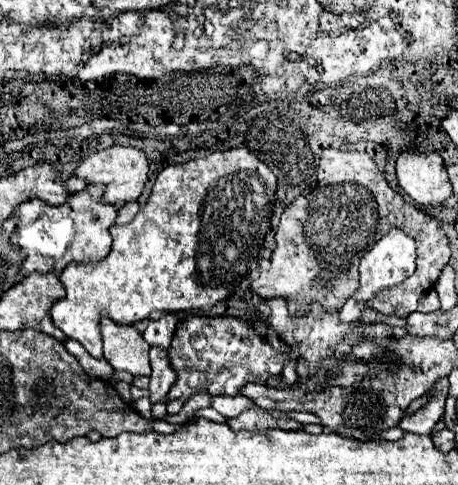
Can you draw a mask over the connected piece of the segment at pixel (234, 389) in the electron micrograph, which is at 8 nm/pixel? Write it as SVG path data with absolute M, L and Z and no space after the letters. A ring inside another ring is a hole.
M188 317L178 323L168 359L176 371L176 383L164 401L152 406L153 418L162 419L167 415L166 400L188 399L194 393L238 395L246 383L266 383L266 379L282 373L284 363L298 361L298 347L278 351L266 337L236 317Z

